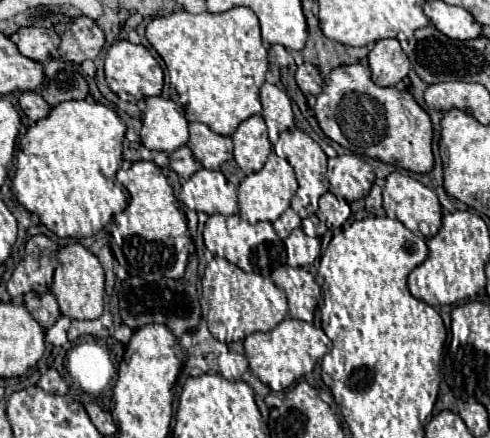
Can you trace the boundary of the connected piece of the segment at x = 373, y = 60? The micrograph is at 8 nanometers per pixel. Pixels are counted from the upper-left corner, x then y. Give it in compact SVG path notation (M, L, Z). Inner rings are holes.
M396 39L376 41L368 53L368 63L372 79L380 87L396 85L410 71L410 61Z

